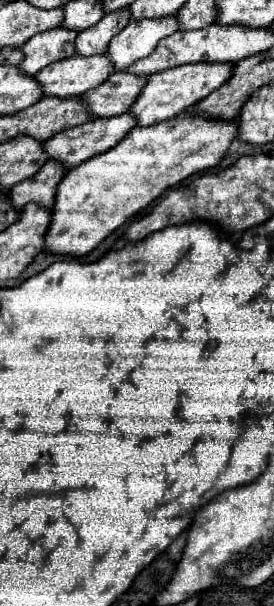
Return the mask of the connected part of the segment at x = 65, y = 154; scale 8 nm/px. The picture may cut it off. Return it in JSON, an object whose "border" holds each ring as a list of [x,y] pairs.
{"border":[[[128,112],[118,114],[114,118],[94,118],[86,124],[82,124],[82,126],[68,128],[68,130],[56,134],[54,138],[46,140],[44,150],[50,158],[62,160],[62,164],[70,170],[70,168],[74,168],[74,166],[78,166],[78,164],[82,164],[82,162],[86,162],[86,160],[90,160],[98,154],[104,154],[110,148],[114,148],[134,126],[136,126],[136,118],[132,118],[132,114],[128,114]]]}

